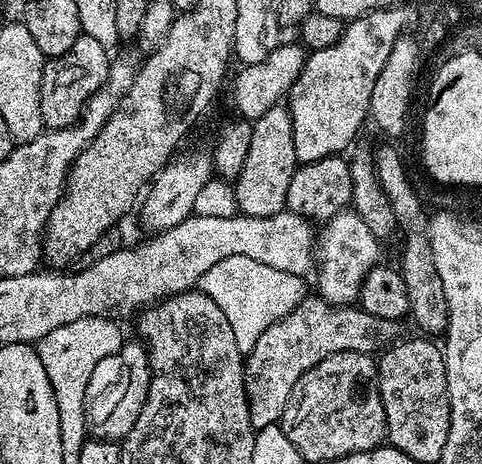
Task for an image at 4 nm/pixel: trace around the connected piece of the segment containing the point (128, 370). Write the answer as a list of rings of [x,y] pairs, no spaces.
[[[122,344],[119,351],[107,355],[107,359],[99,359],[95,363],[95,371],[91,371],[91,379],[85,392],[85,427],[96,440],[120,442],[135,427],[135,419],[143,411],[145,401],[149,398],[149,351],[144,344]]]

